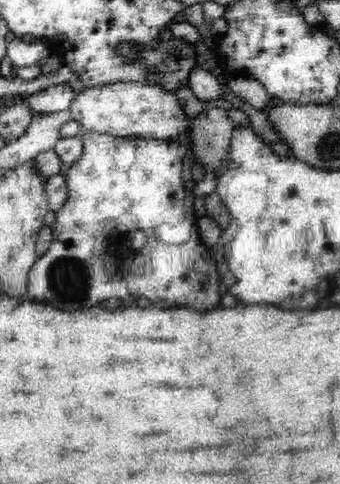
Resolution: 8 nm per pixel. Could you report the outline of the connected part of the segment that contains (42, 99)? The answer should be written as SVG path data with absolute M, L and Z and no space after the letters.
M69 83L50 86L26 97L31 109L42 113L68 109L72 98L74 91Z

